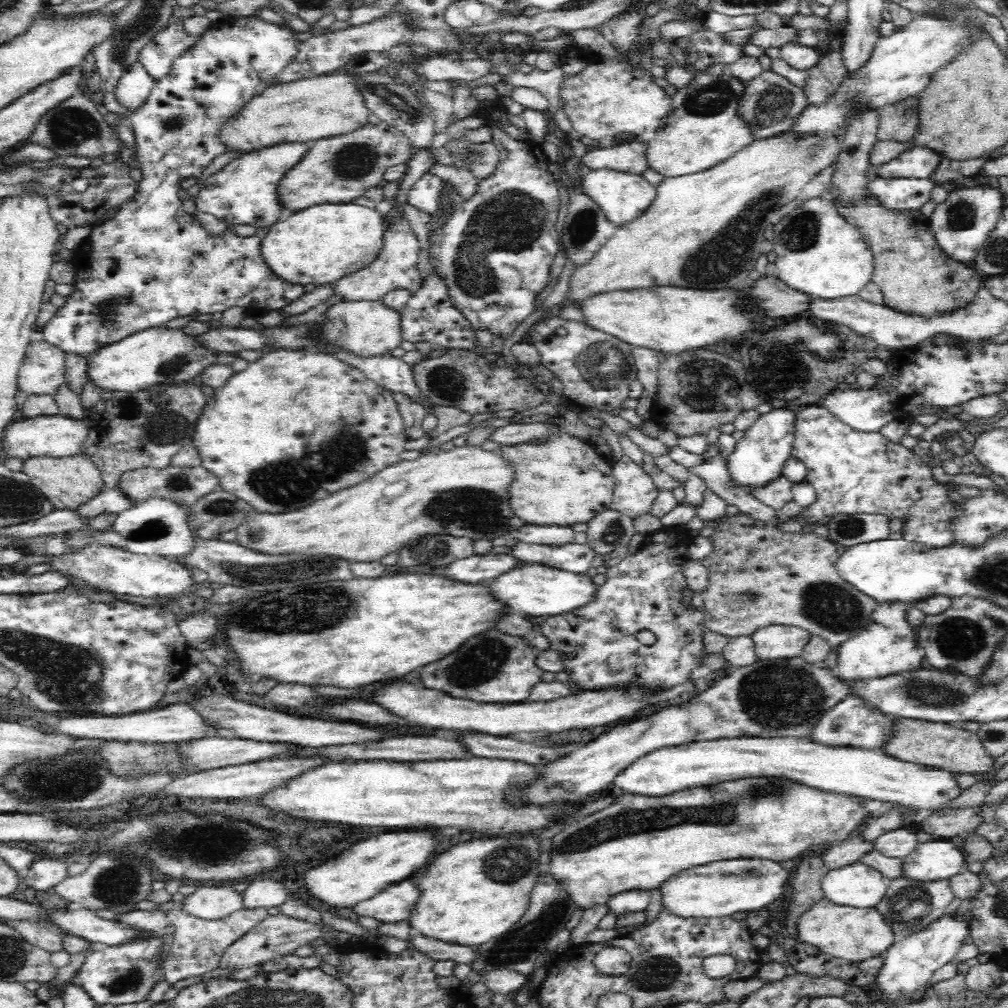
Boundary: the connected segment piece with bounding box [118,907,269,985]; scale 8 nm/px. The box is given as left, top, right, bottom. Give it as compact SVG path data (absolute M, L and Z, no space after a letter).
M244 907L218 920L204 920L186 912L186 909L182 908L168 910L165 913L162 910L144 911L136 909L118 916L118 919L122 924L127 924L136 930L146 929L150 931L154 926L164 924L174 926L174 945L172 945L169 956L166 962L164 962L164 980L173 985L188 977L201 976L211 972L214 968L218 968L226 949L268 915L268 911L264 907Z

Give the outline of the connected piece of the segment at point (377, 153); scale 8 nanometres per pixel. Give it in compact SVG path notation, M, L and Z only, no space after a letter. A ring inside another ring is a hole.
M366 122L348 134L330 135L312 142L304 158L280 180L278 192L285 209L291 212L316 204L351 203L364 197L369 188L378 187L386 169L408 163L415 152L406 135L390 123Z

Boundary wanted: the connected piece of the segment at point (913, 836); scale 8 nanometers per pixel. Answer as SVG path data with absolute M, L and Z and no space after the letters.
M913 828L890 830L875 840L876 850L892 858L906 858L919 845L919 834Z

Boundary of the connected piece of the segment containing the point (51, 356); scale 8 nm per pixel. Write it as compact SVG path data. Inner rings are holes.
M34 338L27 347L18 372L18 390L29 394L54 395L65 384L64 349Z

